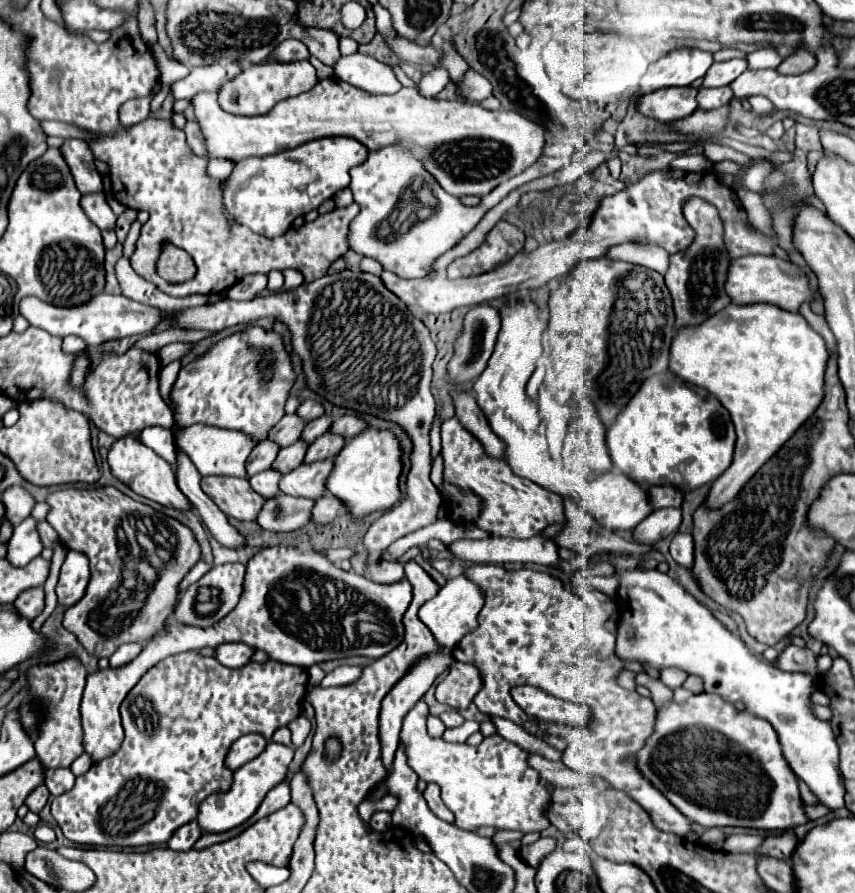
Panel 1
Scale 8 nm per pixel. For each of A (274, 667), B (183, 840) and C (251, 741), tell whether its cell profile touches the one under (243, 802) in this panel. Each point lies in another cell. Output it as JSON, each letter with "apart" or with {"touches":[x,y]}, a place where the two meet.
{"A":{"touches":[213,793]},"B":{"touches":[199,825]},"C":{"touches":[252,758]}}

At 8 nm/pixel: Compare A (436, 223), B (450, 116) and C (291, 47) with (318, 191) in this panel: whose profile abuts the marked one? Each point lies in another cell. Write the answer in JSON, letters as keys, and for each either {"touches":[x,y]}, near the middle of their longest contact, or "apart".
{"A":{"touches":[354,166]},"B":{"touches":[308,142]},"C":"apart"}

